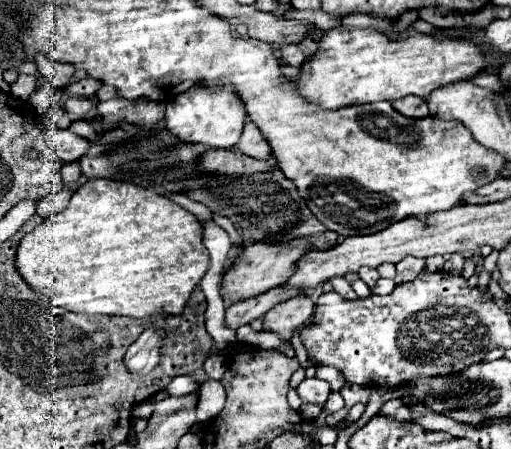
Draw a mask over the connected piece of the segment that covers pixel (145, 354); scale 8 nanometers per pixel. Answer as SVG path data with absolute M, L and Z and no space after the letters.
M148 327L136 343L130 345L124 363L130 373L148 375L160 361L160 345L164 339L164 331L156 327Z

